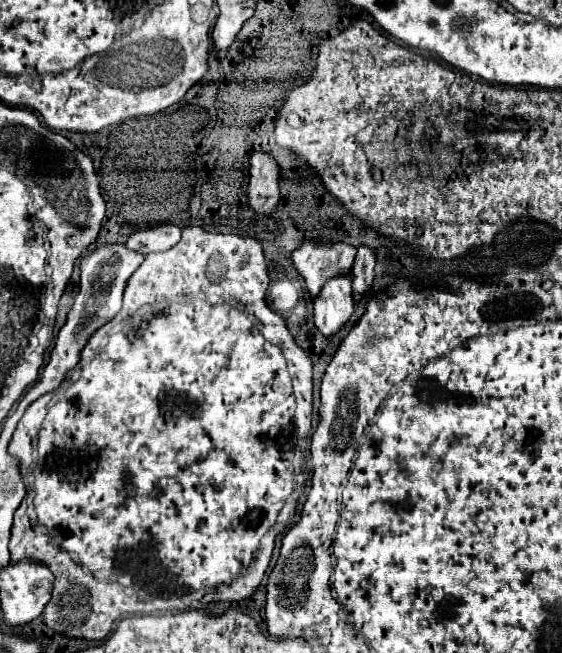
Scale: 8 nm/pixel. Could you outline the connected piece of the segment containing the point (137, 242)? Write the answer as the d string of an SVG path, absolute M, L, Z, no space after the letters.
M161 223L161 225L147 227L147 229L133 233L127 241L127 247L147 255L147 253L153 253L153 251L167 251L179 239L181 239L181 227L179 225Z

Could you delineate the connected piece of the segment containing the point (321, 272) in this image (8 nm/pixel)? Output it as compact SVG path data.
M305 239L291 259L297 271L303 275L311 295L315 297L323 283L335 275L347 273L355 259L355 247L349 243L323 243L317 239Z

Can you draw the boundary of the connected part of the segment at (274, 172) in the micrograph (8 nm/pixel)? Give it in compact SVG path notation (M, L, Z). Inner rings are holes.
M257 151L249 159L249 205L259 215L271 215L279 201L279 163L263 151Z

